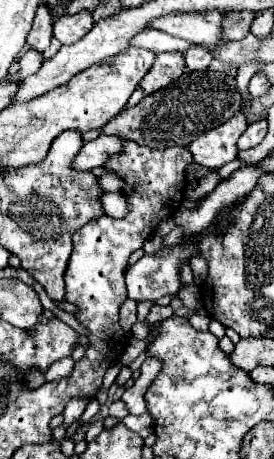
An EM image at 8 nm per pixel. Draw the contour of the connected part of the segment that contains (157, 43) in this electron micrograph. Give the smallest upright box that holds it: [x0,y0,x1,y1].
[131,30,191,54]

